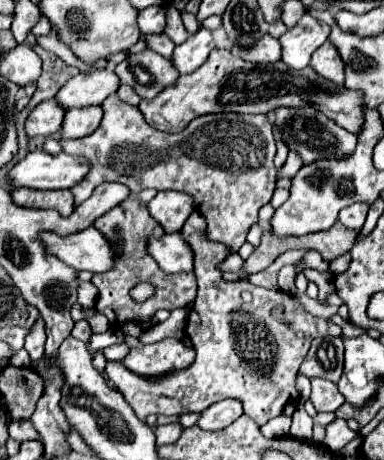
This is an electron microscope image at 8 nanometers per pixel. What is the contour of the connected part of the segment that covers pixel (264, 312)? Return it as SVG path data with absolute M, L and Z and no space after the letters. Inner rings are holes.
M197 211L189 215L181 229L183 239L195 253L195 277L199 285L195 307L191 309L185 327L185 333L191 337L197 351L193 365L177 373L171 371L159 377L143 377L129 371L119 361L107 361L107 377L123 393L141 421L153 413L183 415L189 411L205 411L209 405L227 397L239 399L245 415L257 425L265 425L277 415L293 415L299 405L295 377L311 339L341 335L341 327L305 313L299 301L289 293L257 287L247 279L227 281L219 269L219 263L227 257L227 247L207 241L203 229L205 219ZM243 293L247 293L247 299ZM279 305L283 307L285 319L291 319L291 323L273 317L273 309ZM297 331L301 331L303 337L297 337Z

